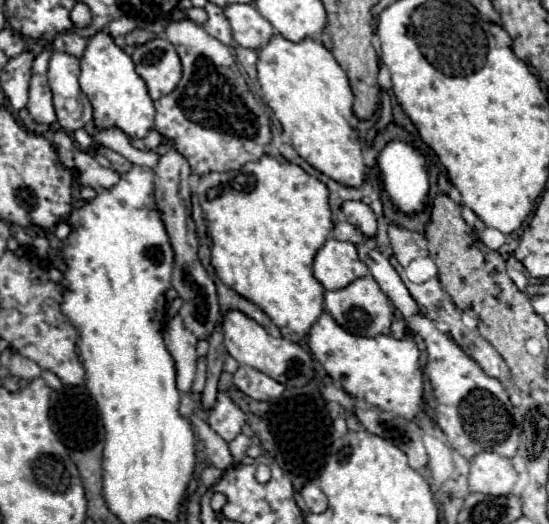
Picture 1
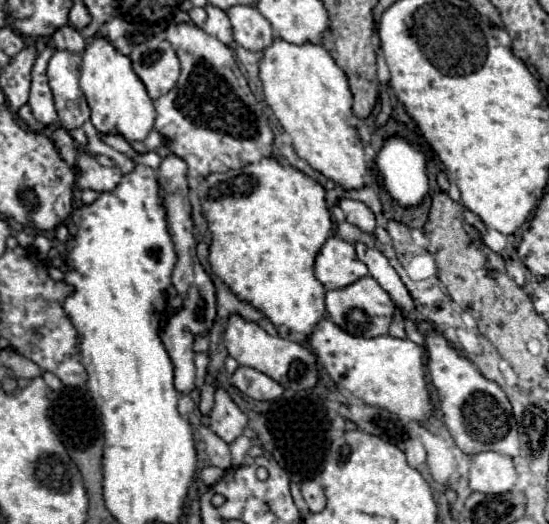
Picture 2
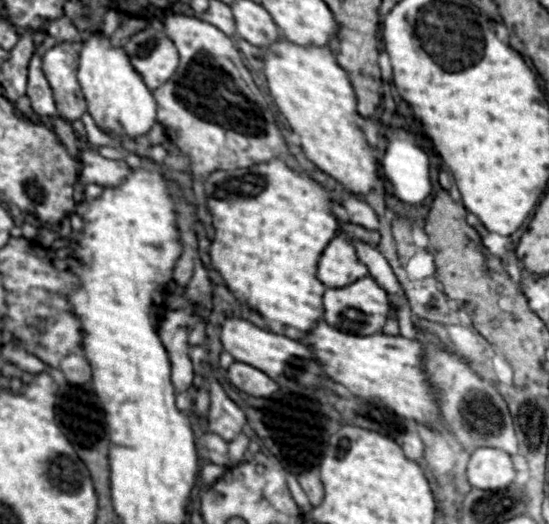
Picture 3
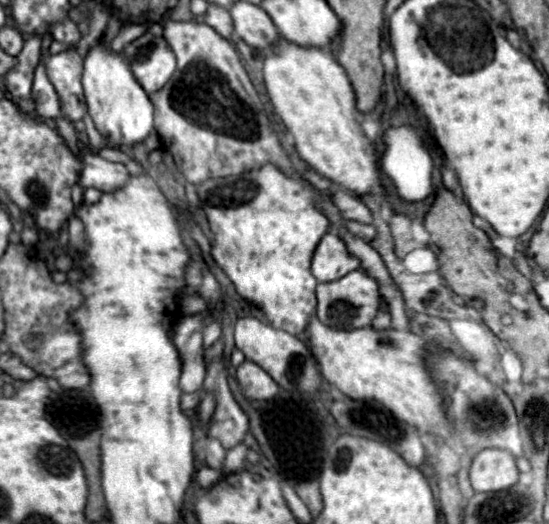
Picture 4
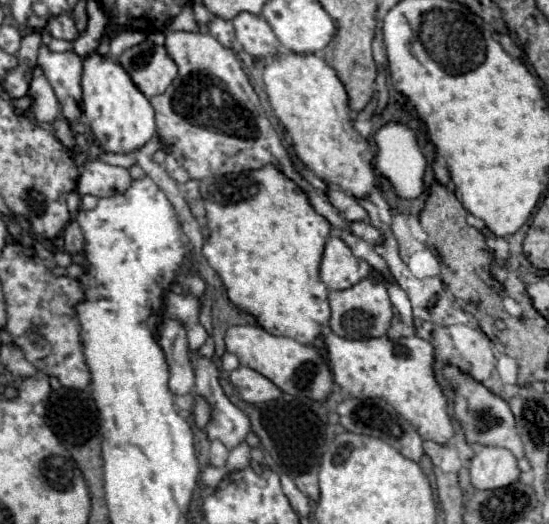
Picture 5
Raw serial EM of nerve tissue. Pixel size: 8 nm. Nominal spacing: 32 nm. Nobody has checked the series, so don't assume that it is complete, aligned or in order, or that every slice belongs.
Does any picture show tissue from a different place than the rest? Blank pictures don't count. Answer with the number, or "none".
none

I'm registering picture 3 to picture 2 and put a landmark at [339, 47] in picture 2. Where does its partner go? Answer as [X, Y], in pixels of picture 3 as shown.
[344, 48]

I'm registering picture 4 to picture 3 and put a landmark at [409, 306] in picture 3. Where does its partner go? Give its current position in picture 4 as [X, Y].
[404, 299]

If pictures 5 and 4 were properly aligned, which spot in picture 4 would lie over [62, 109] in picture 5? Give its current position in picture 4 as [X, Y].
[64, 106]

